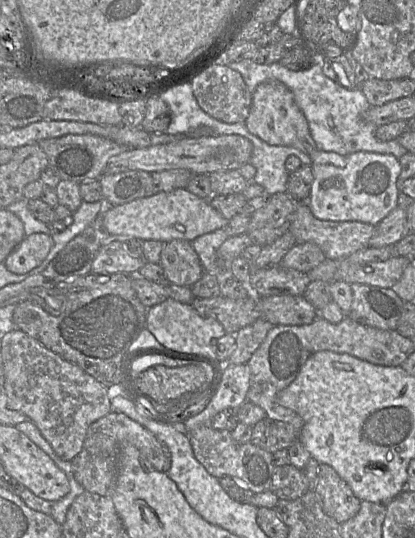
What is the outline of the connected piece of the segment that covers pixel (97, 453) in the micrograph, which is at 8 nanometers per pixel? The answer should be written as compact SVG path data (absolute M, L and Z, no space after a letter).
M110 412L89 426L82 450L71 461L76 481L88 492L110 496L118 475L122 445L128 443L139 450L148 469L165 473L169 471L172 456L167 445L127 415Z

